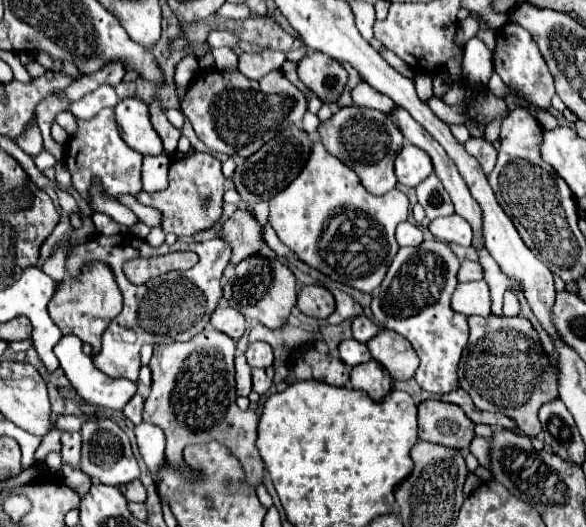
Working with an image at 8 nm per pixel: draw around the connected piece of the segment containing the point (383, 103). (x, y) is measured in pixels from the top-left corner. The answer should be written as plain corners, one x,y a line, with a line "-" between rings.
357,84
351,90
351,98
359,106
371,106
371,108
377,108
377,110
381,110
385,114
389,114
395,108
395,104
393,104
391,98
387,98
385,94
373,90
369,84

